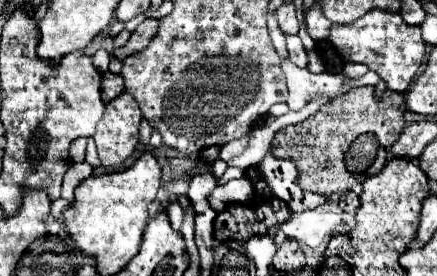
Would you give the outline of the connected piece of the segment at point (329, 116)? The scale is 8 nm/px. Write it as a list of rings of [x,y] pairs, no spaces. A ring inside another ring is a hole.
[[[374,86],[354,88],[348,94],[338,96],[328,104],[320,106],[318,112],[306,118],[304,122],[286,126],[280,132],[276,132],[272,140],[272,154],[276,158],[292,160],[296,164],[298,184],[302,184],[302,188],[324,196],[342,196],[344,192],[352,190],[352,184],[356,186],[364,182],[368,176],[378,174],[386,166],[386,162],[390,160],[390,146],[400,138],[406,126],[404,110],[404,96],[398,96],[398,92],[384,92],[382,98],[376,98]],[[360,134],[374,134],[380,146],[374,166],[368,170],[368,174],[352,176],[344,166],[344,154]]]

